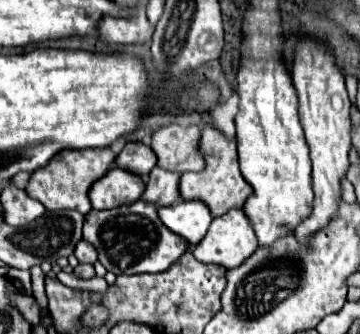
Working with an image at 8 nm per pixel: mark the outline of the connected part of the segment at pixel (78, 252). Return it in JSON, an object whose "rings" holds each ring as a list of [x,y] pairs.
{"rings":[[[80,241],[78,245],[76,245],[76,249],[74,249],[74,255],[76,255],[76,259],[80,261],[80,263],[96,263],[96,249],[90,245],[90,243],[86,243],[86,241]]]}

